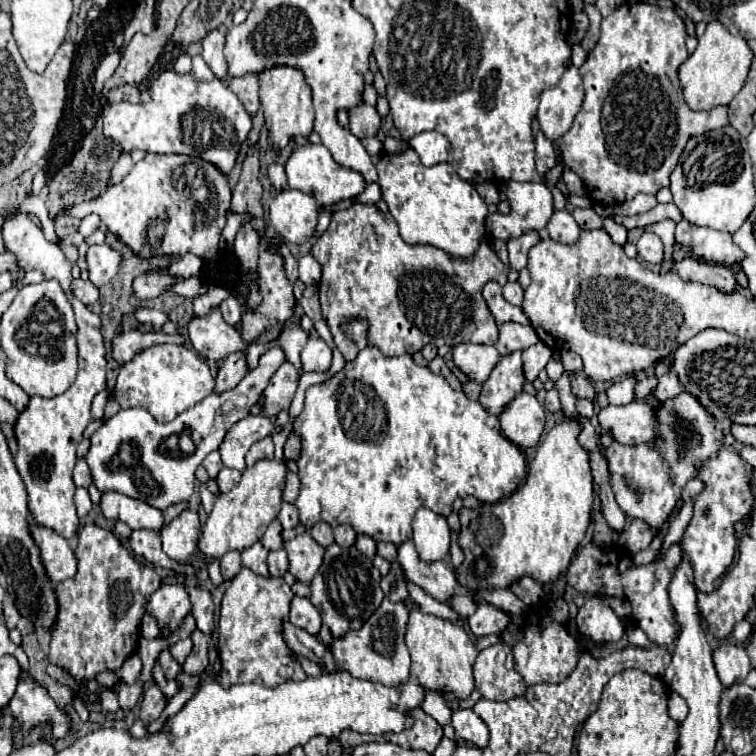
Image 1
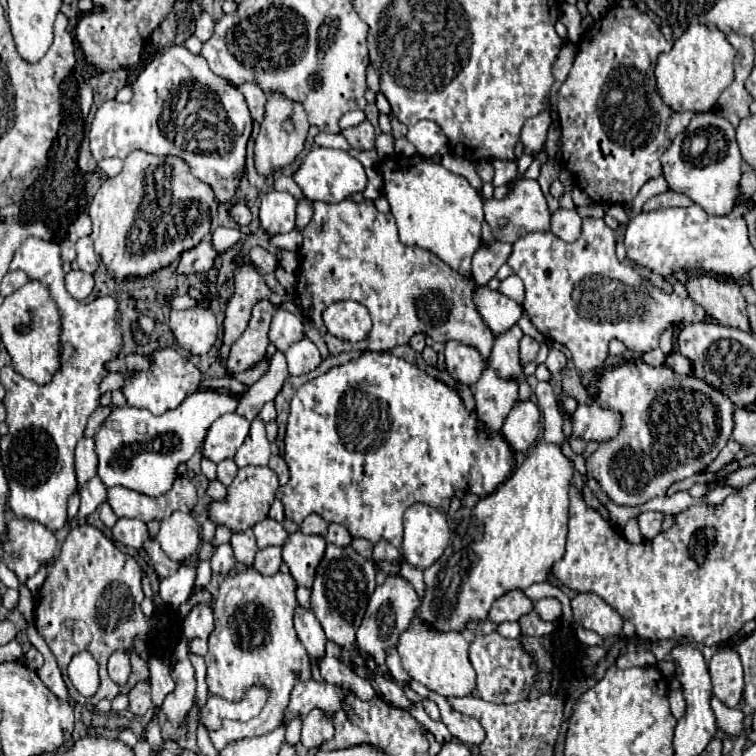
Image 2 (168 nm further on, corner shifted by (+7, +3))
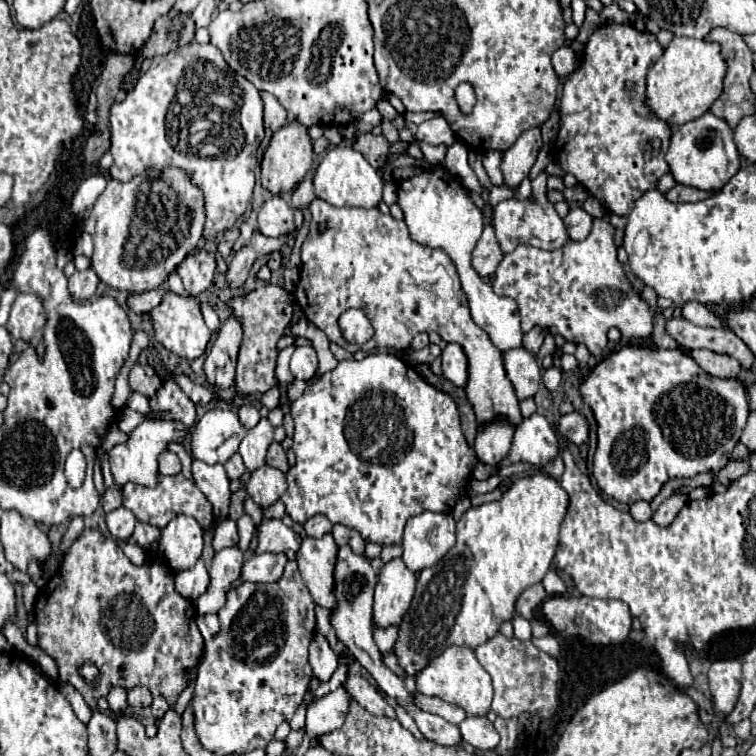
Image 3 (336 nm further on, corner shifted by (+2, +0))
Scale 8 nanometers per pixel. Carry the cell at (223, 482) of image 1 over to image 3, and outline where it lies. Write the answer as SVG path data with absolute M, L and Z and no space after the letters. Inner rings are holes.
M234 453L228 461L226 461L226 473L228 473L228 477L230 479L240 479L240 475L244 473L244 463L242 463L242 457L240 457L240 453Z

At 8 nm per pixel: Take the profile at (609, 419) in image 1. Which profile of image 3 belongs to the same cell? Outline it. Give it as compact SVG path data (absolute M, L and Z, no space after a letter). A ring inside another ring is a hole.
M578 411L562 415L556 427L558 427L560 435L564 435L564 439L570 443L580 445L580 443L588 441L588 425L586 425L586 419Z

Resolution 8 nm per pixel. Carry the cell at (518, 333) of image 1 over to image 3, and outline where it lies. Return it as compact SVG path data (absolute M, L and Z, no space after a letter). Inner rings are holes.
M524 347L506 351L504 353L504 367L506 367L508 379L512 381L520 401L536 395L542 375L540 375L540 367L530 351L526 351Z

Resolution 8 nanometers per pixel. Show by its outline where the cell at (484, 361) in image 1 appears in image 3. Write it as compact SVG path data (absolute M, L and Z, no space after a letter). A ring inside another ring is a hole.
M448 343L442 351L442 373L456 387L464 387L468 379L468 359L460 345Z

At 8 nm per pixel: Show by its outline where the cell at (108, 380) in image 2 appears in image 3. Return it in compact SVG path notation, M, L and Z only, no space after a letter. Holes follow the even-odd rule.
M136 363L130 371L130 389L152 397L162 387L162 379L150 365Z

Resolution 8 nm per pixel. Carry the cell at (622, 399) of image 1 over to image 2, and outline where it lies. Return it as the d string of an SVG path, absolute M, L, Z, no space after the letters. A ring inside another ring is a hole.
M625 362L623 366L607 370L599 378L597 388L599 394L595 400L605 408L621 412L623 428L617 438L601 442L599 450L587 458L587 470L615 504L641 506L657 496L665 496L671 484L705 470L731 436L735 406L729 404L721 392L713 392L713 388L701 384L695 376L679 376L667 366L653 368L643 362Z

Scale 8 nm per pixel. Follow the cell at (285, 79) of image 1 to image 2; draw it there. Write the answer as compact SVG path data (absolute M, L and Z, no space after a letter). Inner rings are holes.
M269 92L267 104L265 104L265 118L259 126L259 136L255 140L255 168L259 174L267 176L295 160L295 156L303 150L305 138L307 138L309 122L303 106L299 102L289 100L281 92Z

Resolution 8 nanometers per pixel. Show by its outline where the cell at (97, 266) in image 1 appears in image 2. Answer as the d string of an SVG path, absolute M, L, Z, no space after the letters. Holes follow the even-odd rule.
M85 236L85 238L77 240L75 246L77 246L77 264L79 264L79 268L87 274L93 274L99 266L99 256L93 250L93 240L89 236Z

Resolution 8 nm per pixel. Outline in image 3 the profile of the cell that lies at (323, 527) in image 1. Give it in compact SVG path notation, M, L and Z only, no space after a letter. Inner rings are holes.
M314 515L304 523L304 529L308 537L322 537L332 531L332 523L326 519L326 515Z

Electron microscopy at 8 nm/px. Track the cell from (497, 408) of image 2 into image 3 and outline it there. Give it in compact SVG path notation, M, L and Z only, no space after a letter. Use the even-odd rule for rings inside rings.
M496 419L490 425L478 429L474 451L484 465L498 467L500 461L508 455L512 443L514 427L506 419Z

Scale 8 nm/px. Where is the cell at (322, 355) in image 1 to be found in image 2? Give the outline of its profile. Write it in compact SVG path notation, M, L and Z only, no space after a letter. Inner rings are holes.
M303 338L295 344L291 344L291 348L285 352L287 356L287 364L289 364L289 372L293 376L299 376L299 374L309 374L311 370L315 370L319 364L321 364L321 354L317 350L317 346L309 340L309 338Z

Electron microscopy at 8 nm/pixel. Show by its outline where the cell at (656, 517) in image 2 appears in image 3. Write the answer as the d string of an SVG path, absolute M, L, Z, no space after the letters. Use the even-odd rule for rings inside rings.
M672 495L672 497L668 497L660 507L658 507L658 511L654 513L654 521L658 523L658 525L670 525L672 521L674 521L674 517L678 515L678 511L686 505L686 501L688 501L688 495Z

